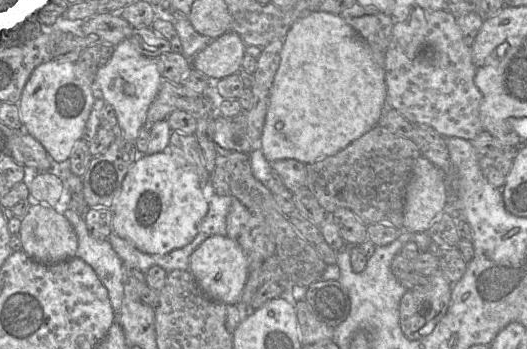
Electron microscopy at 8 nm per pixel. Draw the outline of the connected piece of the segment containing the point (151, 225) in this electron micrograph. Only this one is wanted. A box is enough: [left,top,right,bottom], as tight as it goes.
[109,146,212,255]

